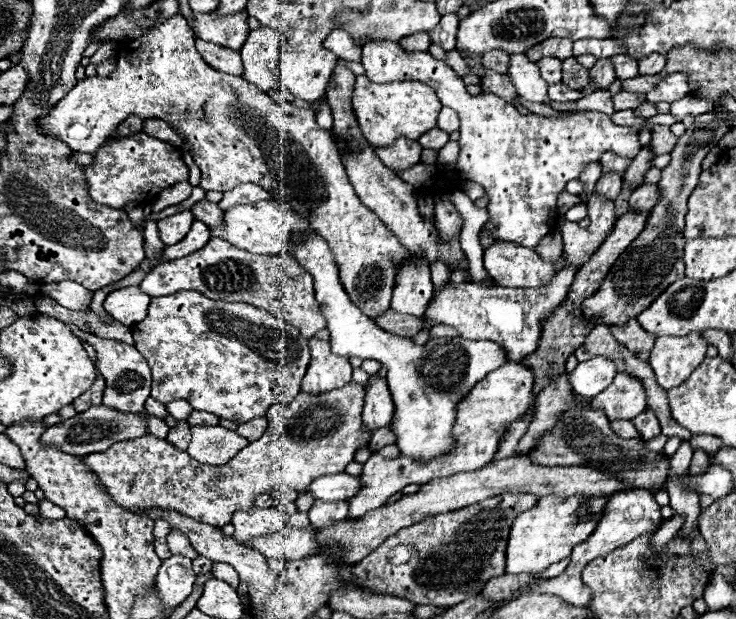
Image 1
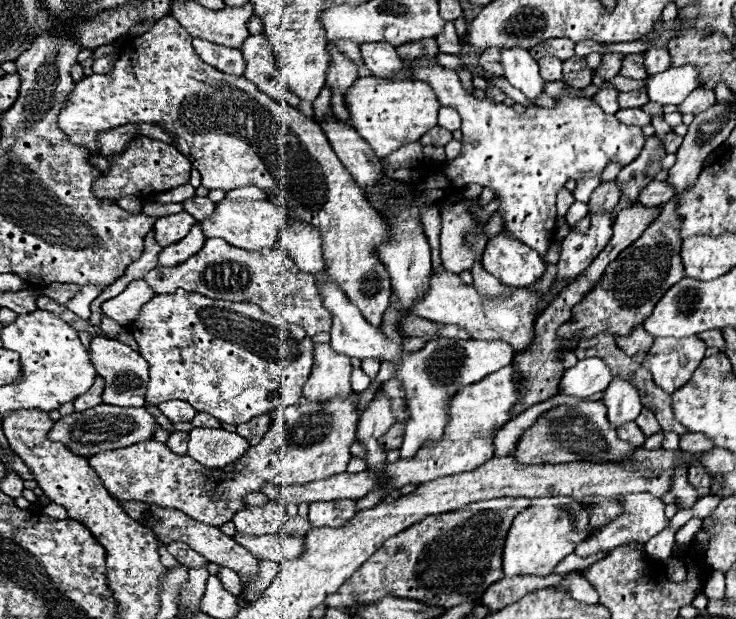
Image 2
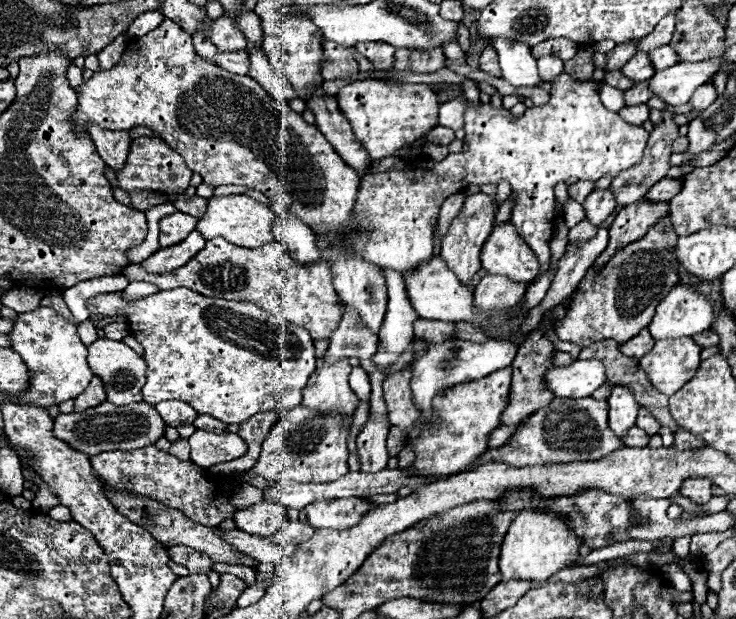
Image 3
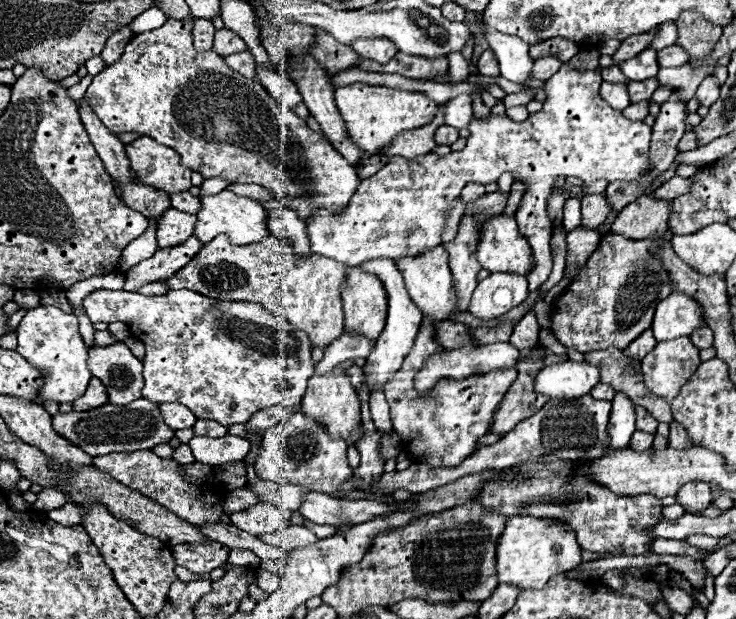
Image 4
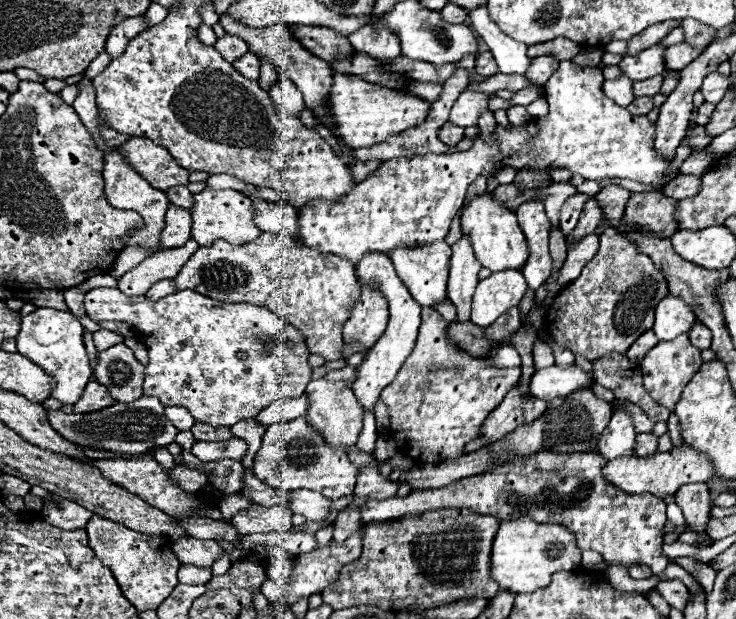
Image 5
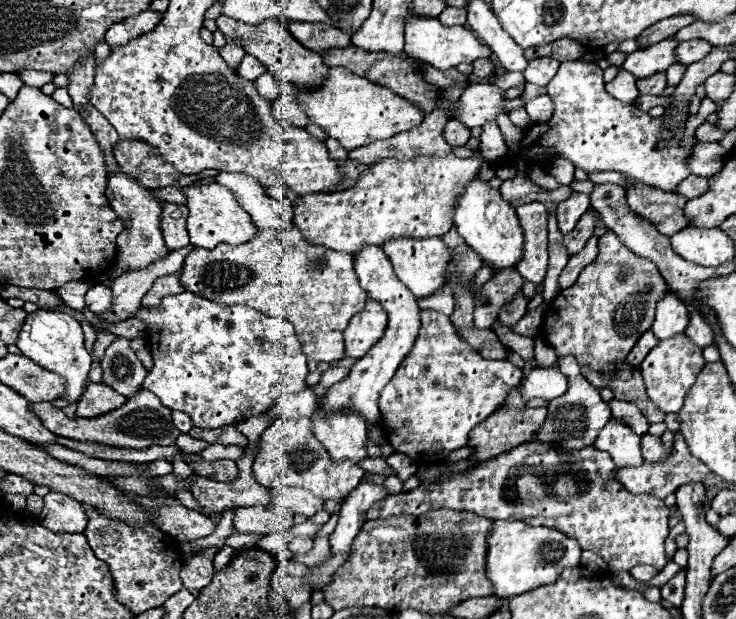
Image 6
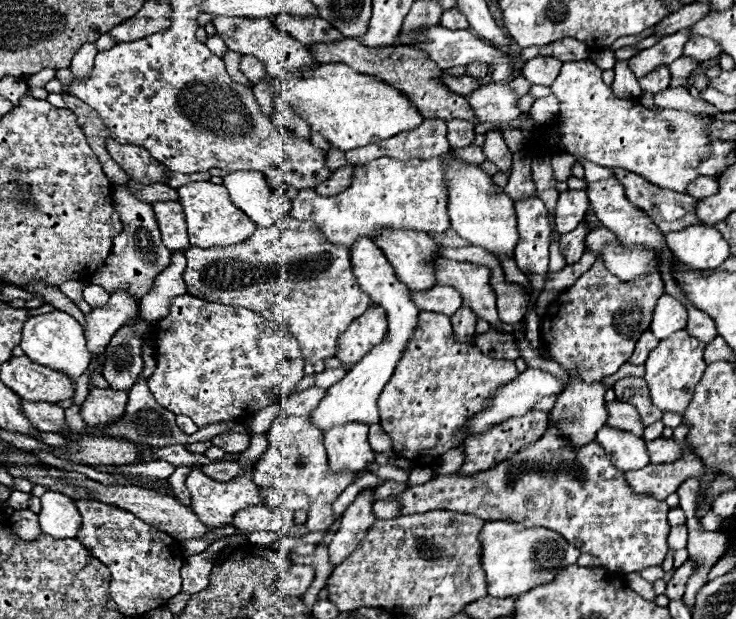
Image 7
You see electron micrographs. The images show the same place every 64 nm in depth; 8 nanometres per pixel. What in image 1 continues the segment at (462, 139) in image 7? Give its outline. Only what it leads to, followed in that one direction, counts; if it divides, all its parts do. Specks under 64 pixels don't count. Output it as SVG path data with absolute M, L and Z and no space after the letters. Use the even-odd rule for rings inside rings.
M432 128L428 134L422 134L418 142L420 142L422 148L434 148L434 150L440 150L448 140L450 140L450 134L448 134L448 132L438 130L438 128Z

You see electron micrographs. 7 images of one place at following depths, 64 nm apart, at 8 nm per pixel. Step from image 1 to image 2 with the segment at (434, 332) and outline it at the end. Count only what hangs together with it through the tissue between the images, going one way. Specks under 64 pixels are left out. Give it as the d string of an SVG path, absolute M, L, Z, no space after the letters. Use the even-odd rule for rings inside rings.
M456 324L444 326L444 328L440 330L440 336L446 336L446 338L458 338L458 340L468 340L468 338L472 338L464 328L460 328L460 326L456 326Z

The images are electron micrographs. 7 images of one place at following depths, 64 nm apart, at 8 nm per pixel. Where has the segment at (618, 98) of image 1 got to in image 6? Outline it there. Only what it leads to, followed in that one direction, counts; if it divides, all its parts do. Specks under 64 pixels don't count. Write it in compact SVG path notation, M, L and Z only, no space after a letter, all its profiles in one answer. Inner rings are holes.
M652 74L652 78L644 78L636 82L640 94L662 94L666 88L666 74Z

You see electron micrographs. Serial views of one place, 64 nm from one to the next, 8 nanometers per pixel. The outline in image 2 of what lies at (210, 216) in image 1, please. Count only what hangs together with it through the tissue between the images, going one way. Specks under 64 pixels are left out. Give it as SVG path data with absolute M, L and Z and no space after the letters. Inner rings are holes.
M194 196L194 198L184 200L182 206L184 206L184 212L192 214L198 222L210 218L212 216L212 210L214 210L214 202L210 198L200 198L200 196Z

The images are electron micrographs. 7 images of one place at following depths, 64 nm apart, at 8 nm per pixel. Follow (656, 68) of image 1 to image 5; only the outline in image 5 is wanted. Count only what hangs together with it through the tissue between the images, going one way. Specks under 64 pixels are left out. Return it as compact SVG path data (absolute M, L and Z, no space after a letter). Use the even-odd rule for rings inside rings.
M682 42L680 46L668 46L664 56L666 56L668 70L682 70L692 60L696 60L700 54L702 54L702 50L696 50L694 46L688 46L686 42Z

